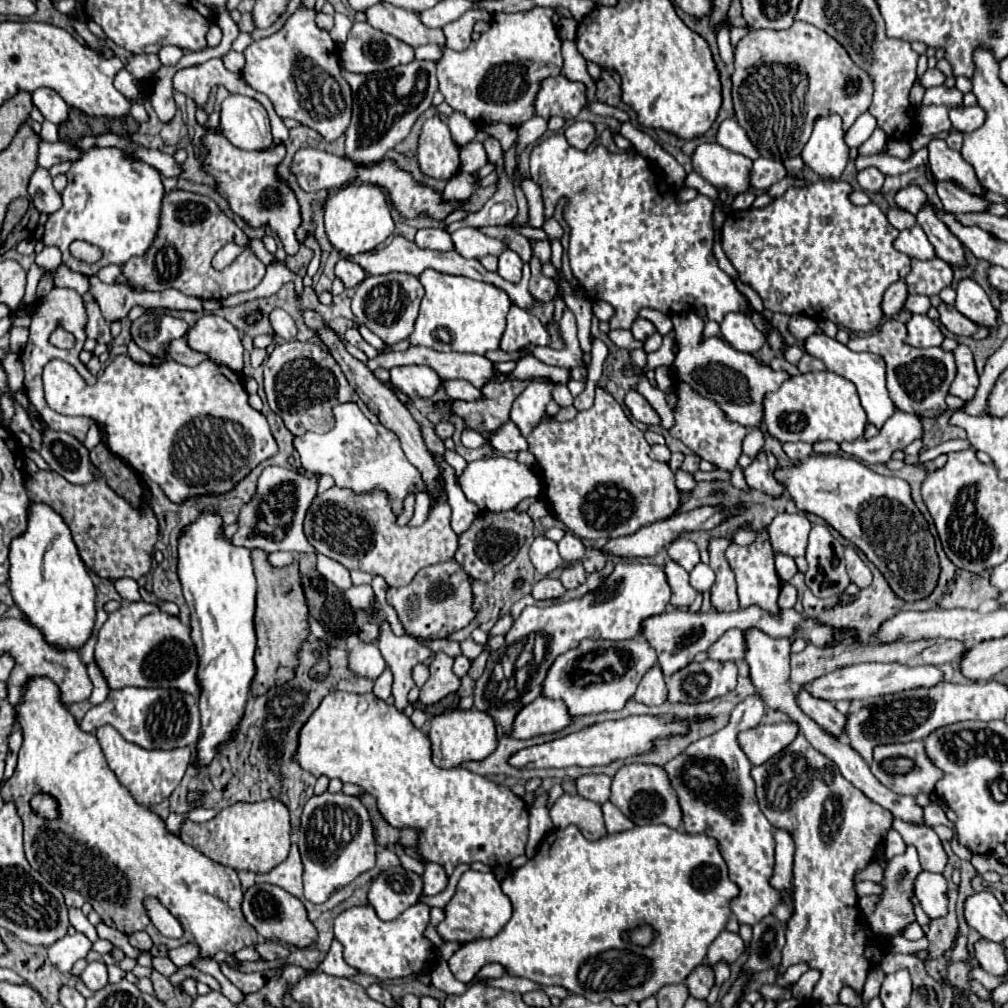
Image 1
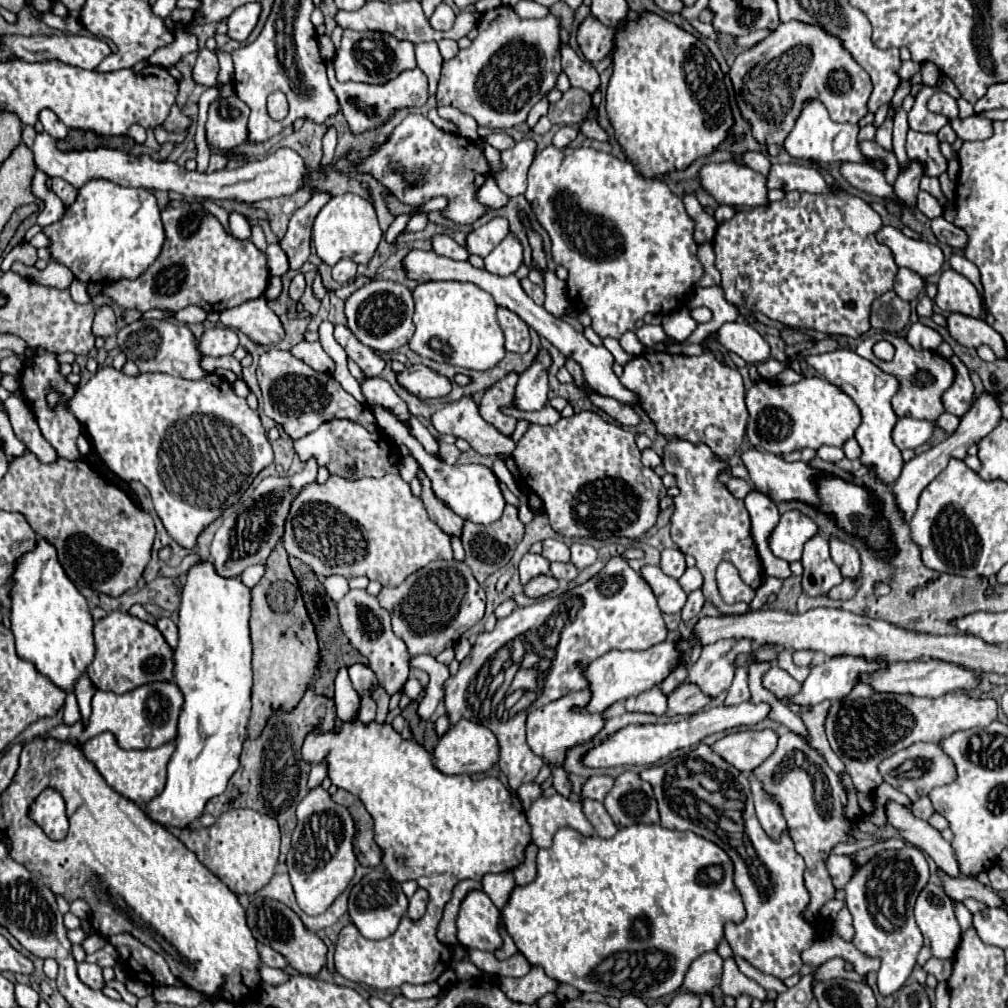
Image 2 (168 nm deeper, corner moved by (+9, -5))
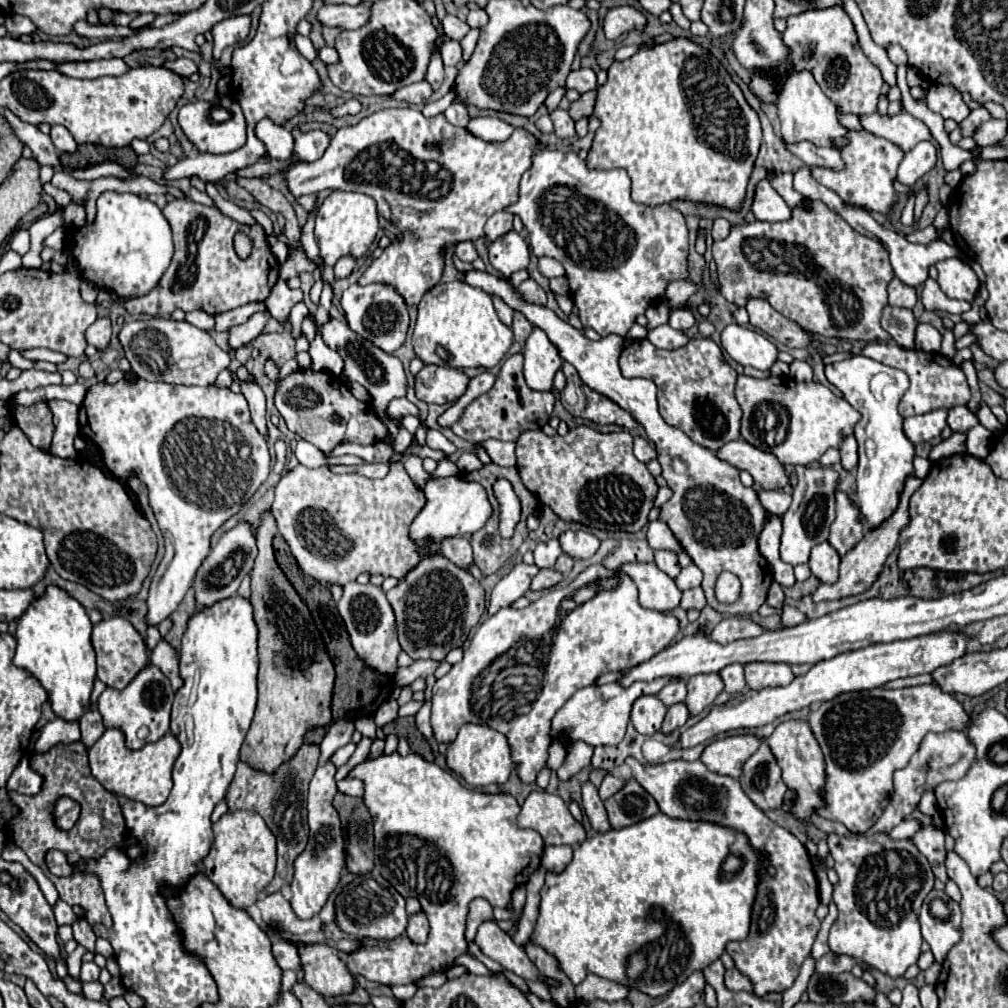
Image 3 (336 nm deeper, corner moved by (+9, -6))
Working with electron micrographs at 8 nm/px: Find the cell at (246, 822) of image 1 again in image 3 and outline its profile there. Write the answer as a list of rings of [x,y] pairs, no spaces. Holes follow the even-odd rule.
[[[250,810],[226,812],[214,824],[214,844],[210,854],[204,860],[204,872],[208,880],[222,892],[222,896],[234,908],[248,908],[256,902],[258,894],[274,878],[276,866],[276,840],[274,834],[266,828],[262,816]]]

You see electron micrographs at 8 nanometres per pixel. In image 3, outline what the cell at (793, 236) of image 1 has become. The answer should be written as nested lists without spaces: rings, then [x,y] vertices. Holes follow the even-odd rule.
[[[810,202],[814,212],[798,212],[794,208],[794,220],[786,222],[748,222],[744,226],[734,226],[726,240],[714,242],[712,254],[718,264],[720,292],[722,296],[736,304],[744,306],[748,298],[762,296],[772,308],[786,318],[794,320],[812,334],[824,338],[844,338],[860,342],[882,342],[890,340],[890,334],[882,330],[880,316],[886,306],[886,284],[894,278],[886,248],[872,238],[866,238],[836,212],[828,210],[822,202]]]

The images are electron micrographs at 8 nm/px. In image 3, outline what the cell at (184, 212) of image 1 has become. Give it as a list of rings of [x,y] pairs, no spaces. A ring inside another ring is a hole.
[[[174,198],[164,210],[164,218],[168,220],[174,234],[174,258],[170,268],[164,272],[158,288],[150,294],[140,296],[138,300],[122,302],[118,300],[130,314],[148,314],[156,318],[168,318],[176,308],[184,312],[204,310],[212,316],[222,314],[226,310],[238,308],[248,302],[264,302],[278,280],[278,260],[270,252],[268,238],[260,224],[244,226],[232,218],[220,214],[214,206],[196,204],[190,198]],[[236,230],[244,230],[254,240],[252,256],[240,260],[232,246],[232,238]]]

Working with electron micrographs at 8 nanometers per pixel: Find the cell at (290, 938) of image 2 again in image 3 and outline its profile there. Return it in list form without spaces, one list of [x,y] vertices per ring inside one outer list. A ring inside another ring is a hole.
[[[304,944],[300,946],[302,966],[306,970],[306,984],[314,988],[318,994],[344,996],[350,994],[356,986],[354,974],[348,970],[346,962],[342,962],[336,948],[328,944]]]

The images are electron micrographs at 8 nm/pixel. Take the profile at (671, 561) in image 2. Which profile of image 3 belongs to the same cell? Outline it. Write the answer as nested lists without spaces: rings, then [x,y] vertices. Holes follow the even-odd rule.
[[[656,550],[656,552],[654,552],[654,562],[656,562],[656,566],[658,566],[664,574],[668,574],[670,578],[676,578],[678,572],[680,572],[678,558],[676,558],[676,554],[670,552],[670,550]]]

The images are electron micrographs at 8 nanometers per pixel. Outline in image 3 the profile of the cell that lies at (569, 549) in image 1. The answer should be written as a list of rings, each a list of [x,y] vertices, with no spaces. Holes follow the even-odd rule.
[[[556,538],[548,540],[548,542],[540,542],[536,548],[534,548],[534,564],[538,568],[552,568],[556,558],[562,554],[562,548],[558,544]]]

